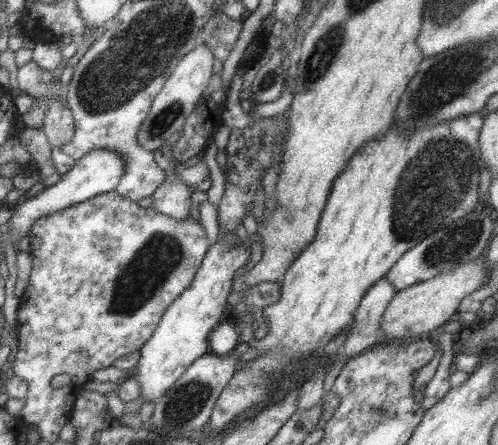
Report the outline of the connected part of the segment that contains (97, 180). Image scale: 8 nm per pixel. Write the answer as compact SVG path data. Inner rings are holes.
M94 149L88 151L77 160L68 172L61 175L61 179L53 186L45 187L41 194L33 198L20 200L10 208L12 213L1 231L9 237L13 244L23 236L29 234L29 228L34 220L41 216L49 216L55 212L61 212L70 205L80 204L82 201L93 198L107 192L112 192L119 183L119 177L124 170L124 161L114 152L108 149Z

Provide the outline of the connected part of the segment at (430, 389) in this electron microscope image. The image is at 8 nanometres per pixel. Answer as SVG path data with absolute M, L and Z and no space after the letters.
M437 332L434 336L434 341L439 341L441 346L441 356L432 378L426 383L423 399L420 405L426 411L431 408L442 396L450 390L449 384L449 364L454 361L454 354L451 349L451 344L456 336L450 333Z

